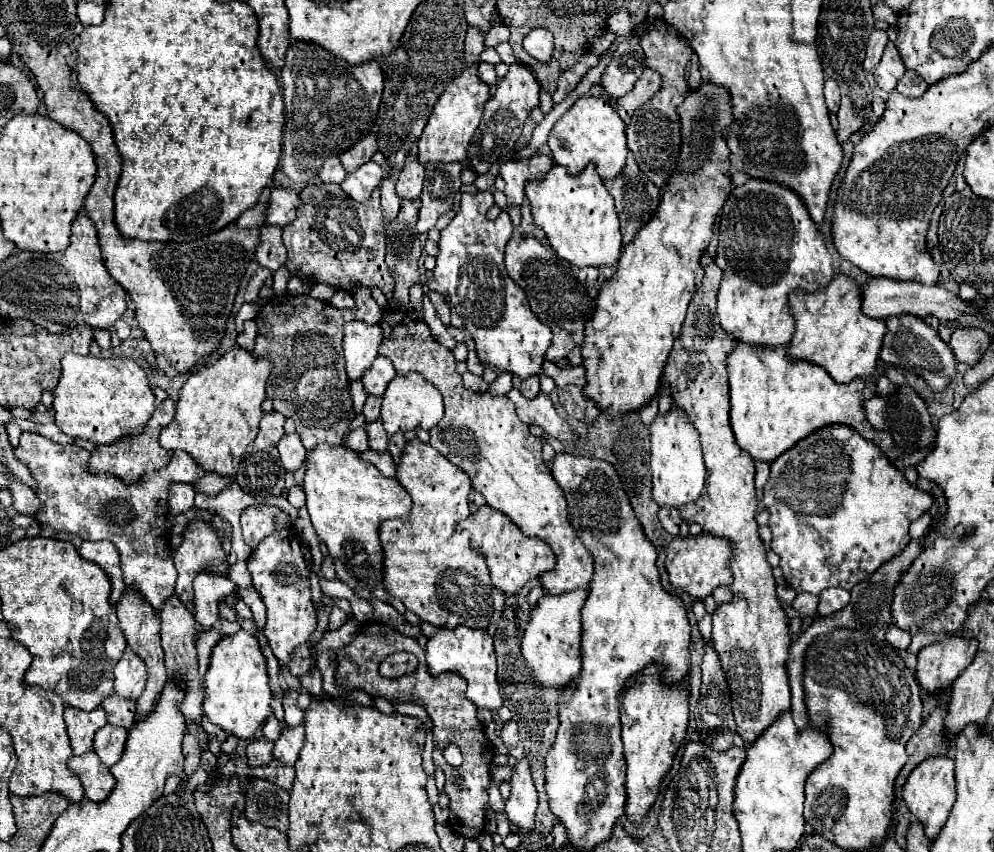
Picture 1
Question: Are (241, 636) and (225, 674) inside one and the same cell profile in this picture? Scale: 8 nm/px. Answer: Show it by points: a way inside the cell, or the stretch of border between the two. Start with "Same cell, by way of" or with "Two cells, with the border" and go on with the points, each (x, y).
Same cell, by way of (232, 655)

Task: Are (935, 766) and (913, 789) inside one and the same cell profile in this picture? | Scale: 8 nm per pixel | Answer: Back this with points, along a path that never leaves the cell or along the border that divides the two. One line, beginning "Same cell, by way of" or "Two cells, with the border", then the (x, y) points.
Same cell, by way of (927, 778)

